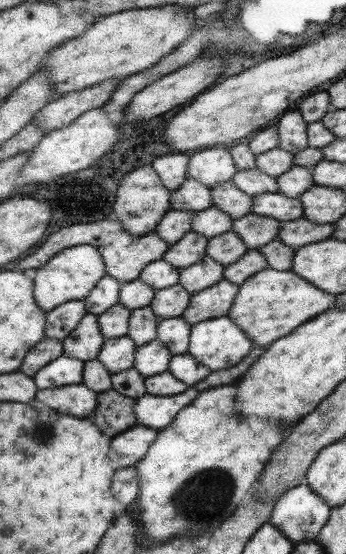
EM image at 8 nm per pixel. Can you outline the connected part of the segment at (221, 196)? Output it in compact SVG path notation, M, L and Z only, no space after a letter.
M231 181L217 183L210 189L211 206L227 213L231 219L243 217L251 211L252 197L236 189Z

